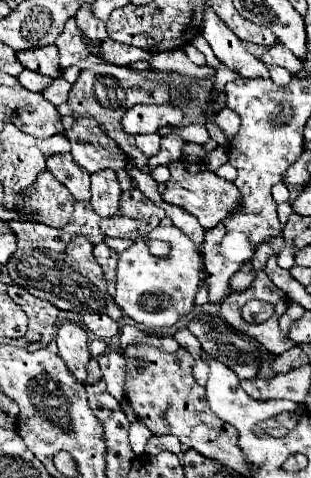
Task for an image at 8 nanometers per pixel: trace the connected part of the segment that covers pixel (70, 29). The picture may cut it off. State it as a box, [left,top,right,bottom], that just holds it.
[55,18,87,70]

